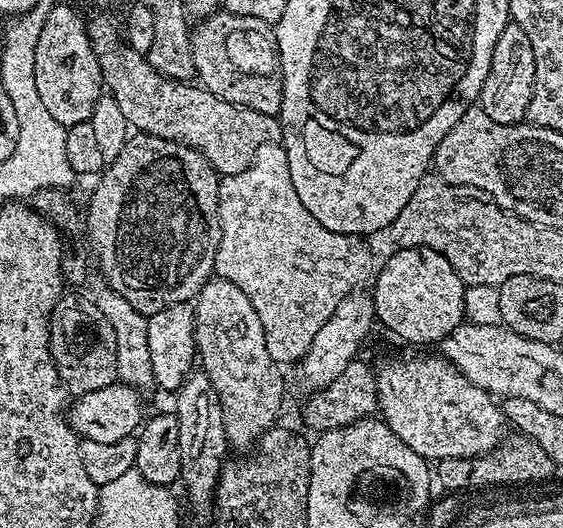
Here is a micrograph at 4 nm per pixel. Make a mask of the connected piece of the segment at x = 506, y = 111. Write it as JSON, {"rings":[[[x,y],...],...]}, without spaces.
{"rings":[[[512,21],[505,25],[499,40],[495,43],[494,54],[491,55],[491,71],[487,71],[487,79],[481,88],[479,108],[487,111],[495,123],[520,125],[529,116],[533,80],[535,79],[535,53],[523,27]]]}

